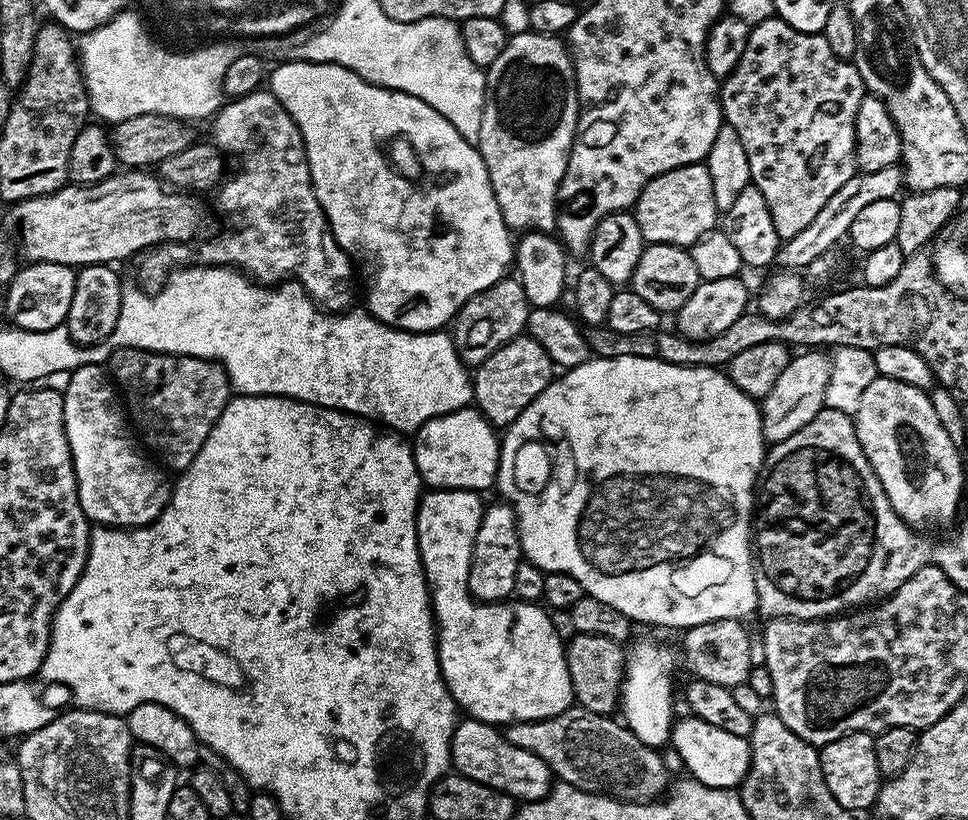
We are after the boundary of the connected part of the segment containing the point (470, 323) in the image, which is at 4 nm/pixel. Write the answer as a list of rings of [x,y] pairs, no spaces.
[[[505,278],[494,282],[486,290],[474,294],[464,305],[460,307],[460,313],[450,325],[450,335],[462,362],[469,369],[480,367],[494,350],[506,346],[514,337],[521,335],[528,327],[528,313],[530,305],[522,285],[516,278]]]

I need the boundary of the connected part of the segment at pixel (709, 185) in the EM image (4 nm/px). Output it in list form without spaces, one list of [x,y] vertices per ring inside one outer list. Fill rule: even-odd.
[[[707,163],[687,164],[666,174],[658,174],[638,194],[634,205],[638,230],[648,244],[673,244],[691,249],[718,224],[718,213],[714,202],[714,182],[710,182]]]

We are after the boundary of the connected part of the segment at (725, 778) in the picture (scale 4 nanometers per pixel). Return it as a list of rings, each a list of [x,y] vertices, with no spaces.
[[[685,715],[685,720],[677,719],[672,726],[671,747],[676,747],[680,760],[689,768],[691,779],[702,782],[711,788],[735,789],[744,781],[744,775],[752,765],[752,752],[748,749],[745,737],[726,734],[710,722],[702,722],[695,716]]]

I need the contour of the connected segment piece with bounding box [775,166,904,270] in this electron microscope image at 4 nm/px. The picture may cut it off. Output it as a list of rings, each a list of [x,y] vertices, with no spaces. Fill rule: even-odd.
[[[896,166],[873,172],[857,171],[856,175],[850,178],[850,182],[846,182],[846,186],[841,186],[827,200],[826,206],[822,206],[822,210],[818,210],[814,222],[810,222],[810,226],[806,226],[806,230],[801,230],[799,234],[794,234],[794,238],[781,243],[775,263],[780,268],[807,269],[816,258],[833,251],[837,247],[835,244],[848,236],[850,226],[854,226],[854,218],[858,218],[859,212],[865,206],[871,206],[874,202],[883,200],[897,199],[901,195],[900,188],[902,189],[903,184],[904,173]]]

